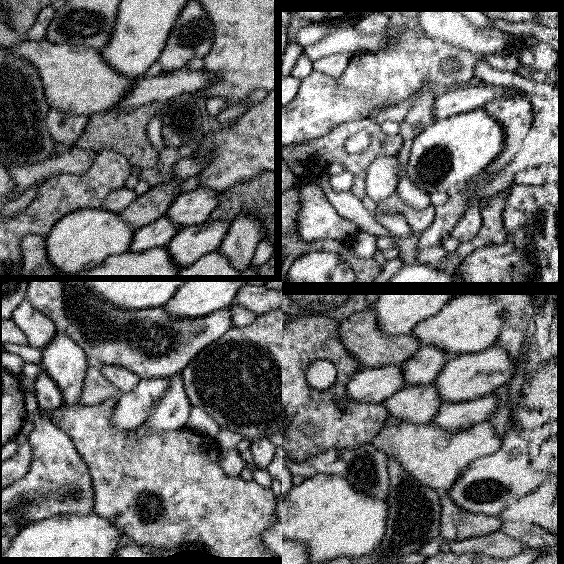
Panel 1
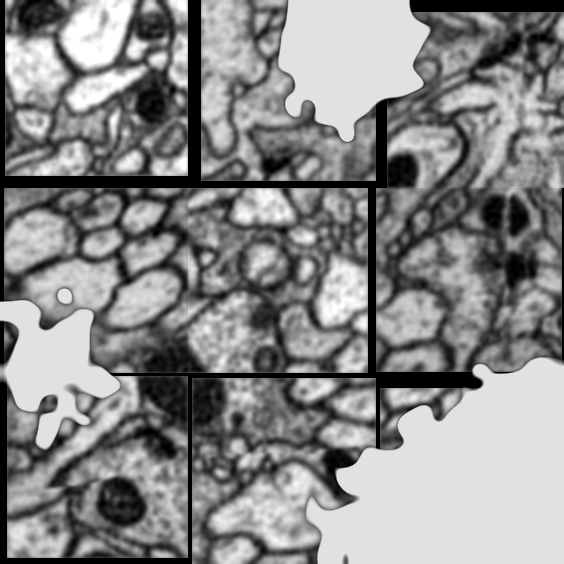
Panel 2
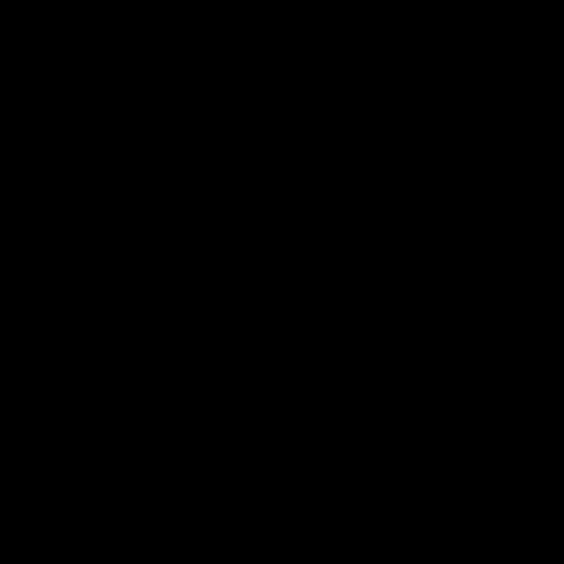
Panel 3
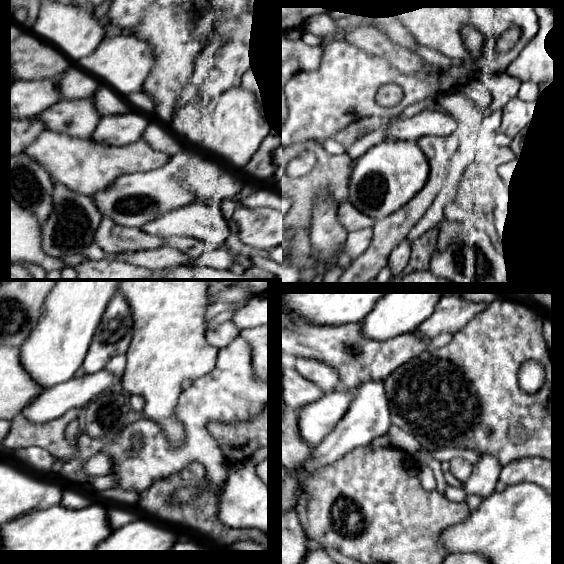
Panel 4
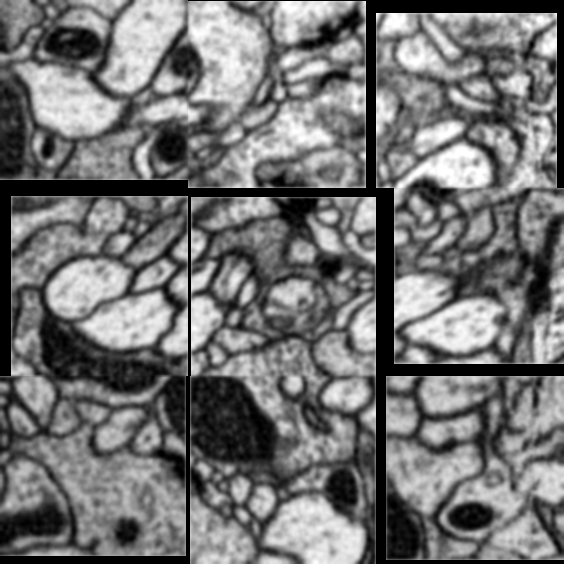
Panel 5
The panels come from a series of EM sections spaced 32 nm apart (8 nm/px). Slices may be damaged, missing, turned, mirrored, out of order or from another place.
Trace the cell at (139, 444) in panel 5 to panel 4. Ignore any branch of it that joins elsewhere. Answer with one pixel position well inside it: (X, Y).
(369, 418)

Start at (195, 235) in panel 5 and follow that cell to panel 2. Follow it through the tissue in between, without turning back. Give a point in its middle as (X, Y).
(142, 215)

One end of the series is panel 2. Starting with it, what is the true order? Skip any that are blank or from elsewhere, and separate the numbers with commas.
2, 4, 1, 5

